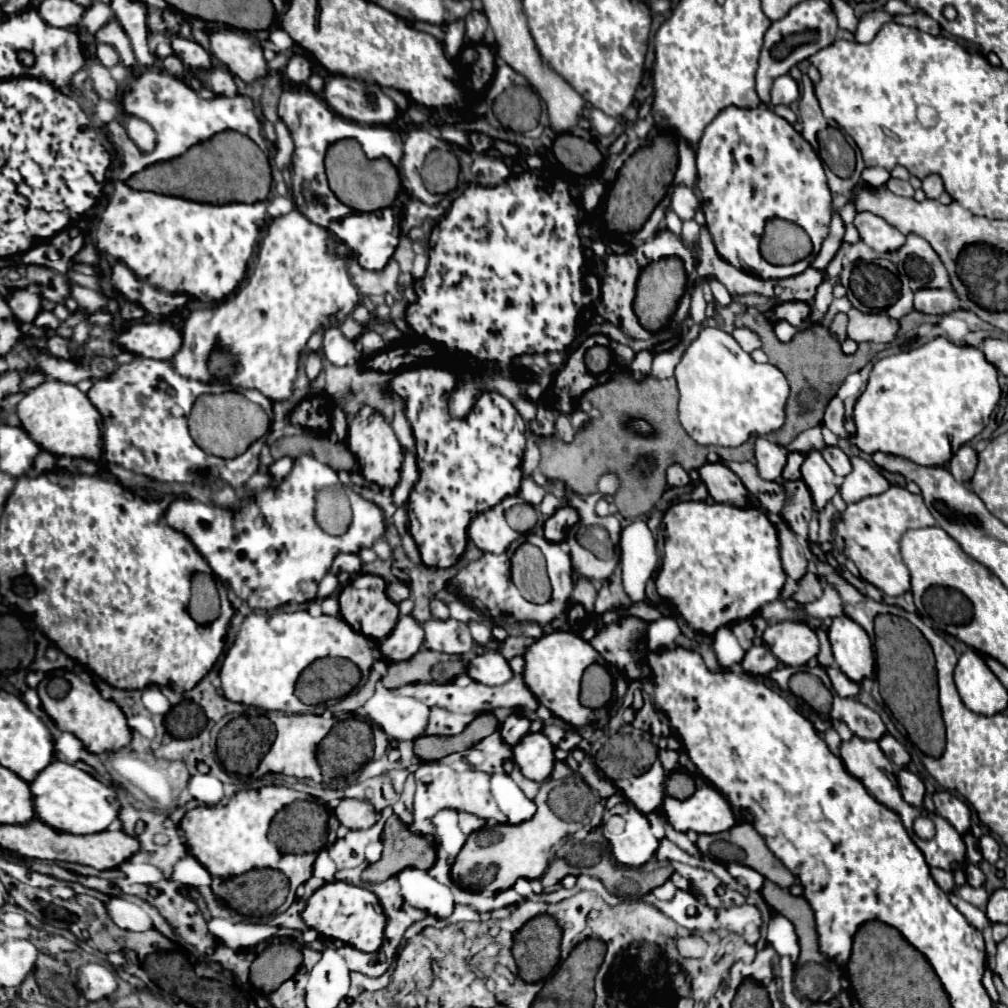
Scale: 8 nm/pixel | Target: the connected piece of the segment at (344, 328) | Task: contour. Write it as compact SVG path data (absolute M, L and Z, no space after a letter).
M347 317L347 319L343 321L343 325L339 325L339 329L341 329L341 333L343 333L347 339L353 341L353 337L359 337L365 327L361 327L357 321L353 321L351 317Z

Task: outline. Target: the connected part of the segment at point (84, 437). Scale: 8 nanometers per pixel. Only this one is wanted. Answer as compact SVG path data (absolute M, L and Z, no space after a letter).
M43 381L39 387L29 389L17 405L17 415L21 427L29 437L45 451L59 457L83 457L91 461L101 461L103 457L103 437L101 437L101 415L75 385L63 381Z

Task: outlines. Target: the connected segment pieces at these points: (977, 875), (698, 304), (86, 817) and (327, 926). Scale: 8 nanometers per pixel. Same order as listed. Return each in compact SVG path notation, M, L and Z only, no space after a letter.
M973 863L965 865L965 873L967 873L967 883L971 887L981 887L985 883L985 875L977 865L973 865Z
M701 277L699 283L693 285L693 291L691 291L691 319L695 325L701 325L705 321L705 299L703 299L703 285L705 285L705 277Z
M57 759L51 761L29 783L29 787L31 787L37 819L61 833L89 835L89 833L105 831L109 823L117 819L117 813L119 813L119 801L113 787L107 787L101 781L93 779L89 773Z
M333 881L319 887L309 899L301 913L307 927L315 929L317 933L339 939L345 945L351 945L365 953L375 953L383 943L383 931L385 931L385 915L381 913L381 905L377 897L373 897L371 891L343 883Z

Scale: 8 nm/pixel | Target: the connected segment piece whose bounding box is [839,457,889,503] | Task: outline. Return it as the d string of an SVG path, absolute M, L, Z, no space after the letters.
M853 457L851 465L853 465L853 471L845 477L839 489L845 503L857 503L863 497L881 495L883 491L889 489L887 479L877 469L873 469L867 461Z

